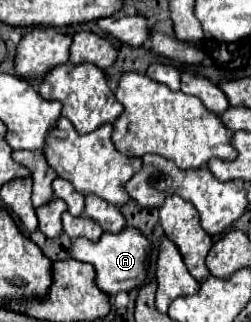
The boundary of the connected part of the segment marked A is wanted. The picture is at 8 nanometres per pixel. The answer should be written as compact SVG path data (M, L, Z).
M126 227L120 233L102 233L102 237L94 241L86 241L86 237L78 237L72 241L68 255L72 259L94 265L96 269L96 285L108 295L130 291L132 287L140 287L146 279L146 253L152 249L150 241L134 227Z

